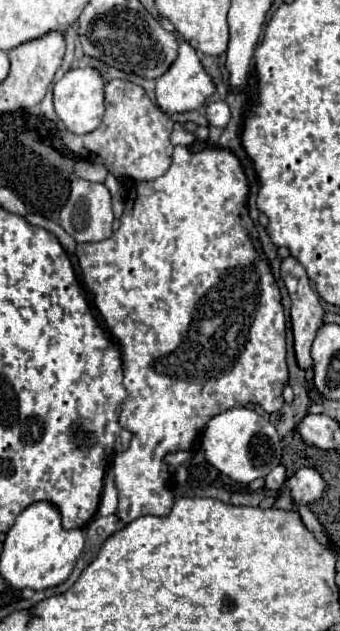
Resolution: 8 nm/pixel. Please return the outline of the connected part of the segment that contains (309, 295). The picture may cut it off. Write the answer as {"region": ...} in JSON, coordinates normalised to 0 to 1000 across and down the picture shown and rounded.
{"region":[[[856,406],[826,418],[826,437],[862,475],[856,482],[856,510],[868,532],[868,561],[874,574],[891,586],[915,583],[915,542],[932,523],[950,517],[950,488],[938,482],[932,463],[915,460],[903,431],[891,422]]]}

